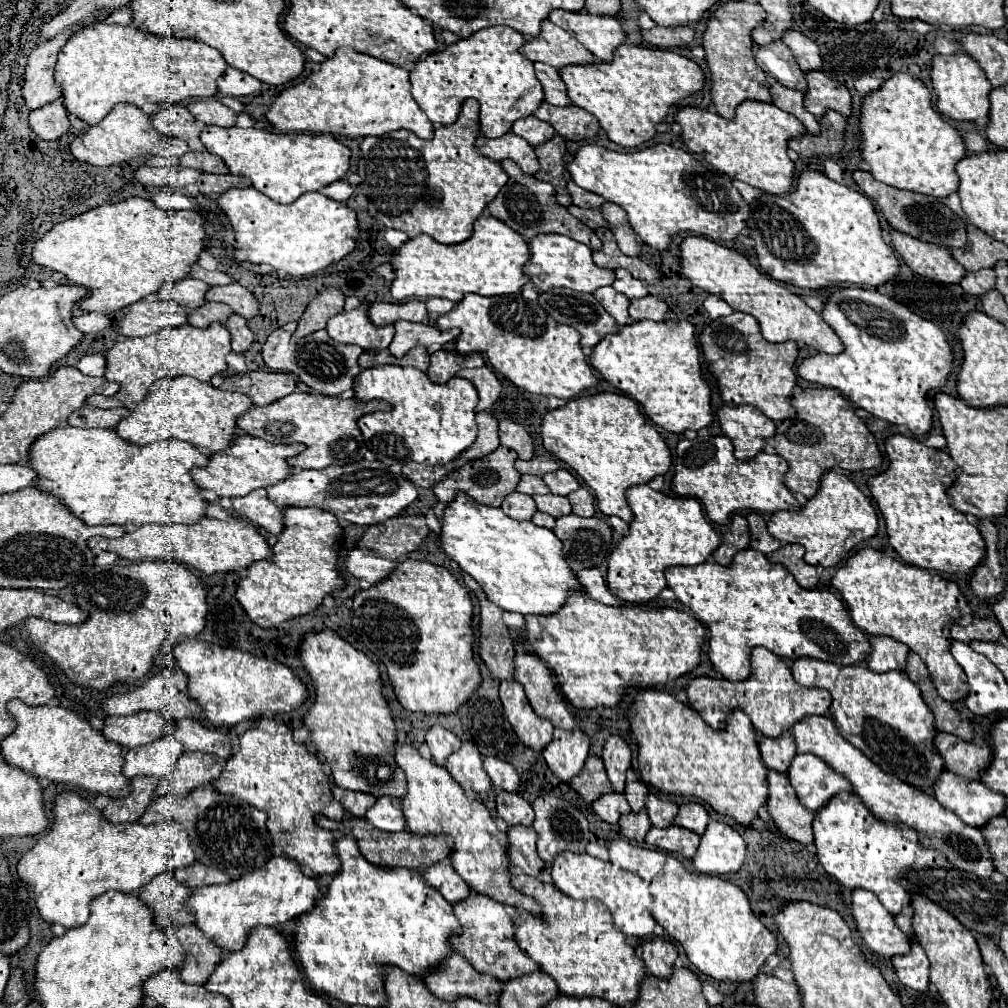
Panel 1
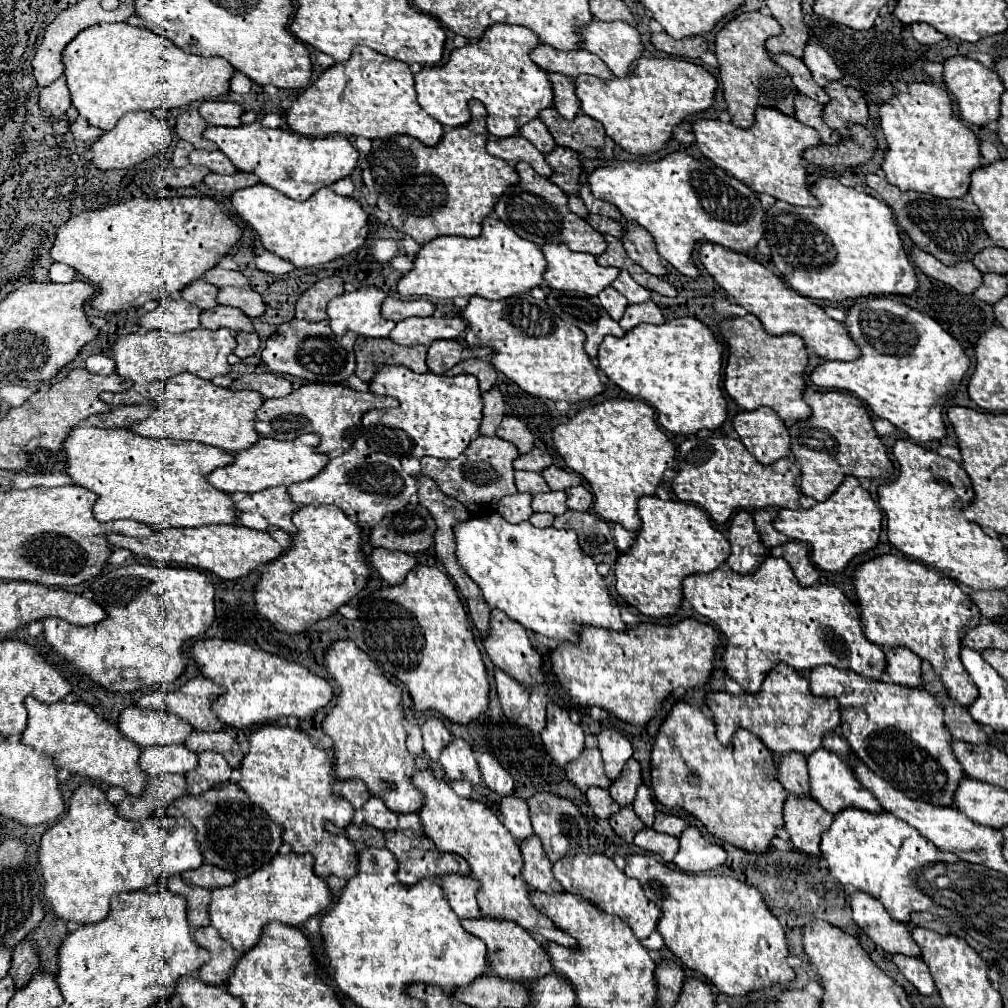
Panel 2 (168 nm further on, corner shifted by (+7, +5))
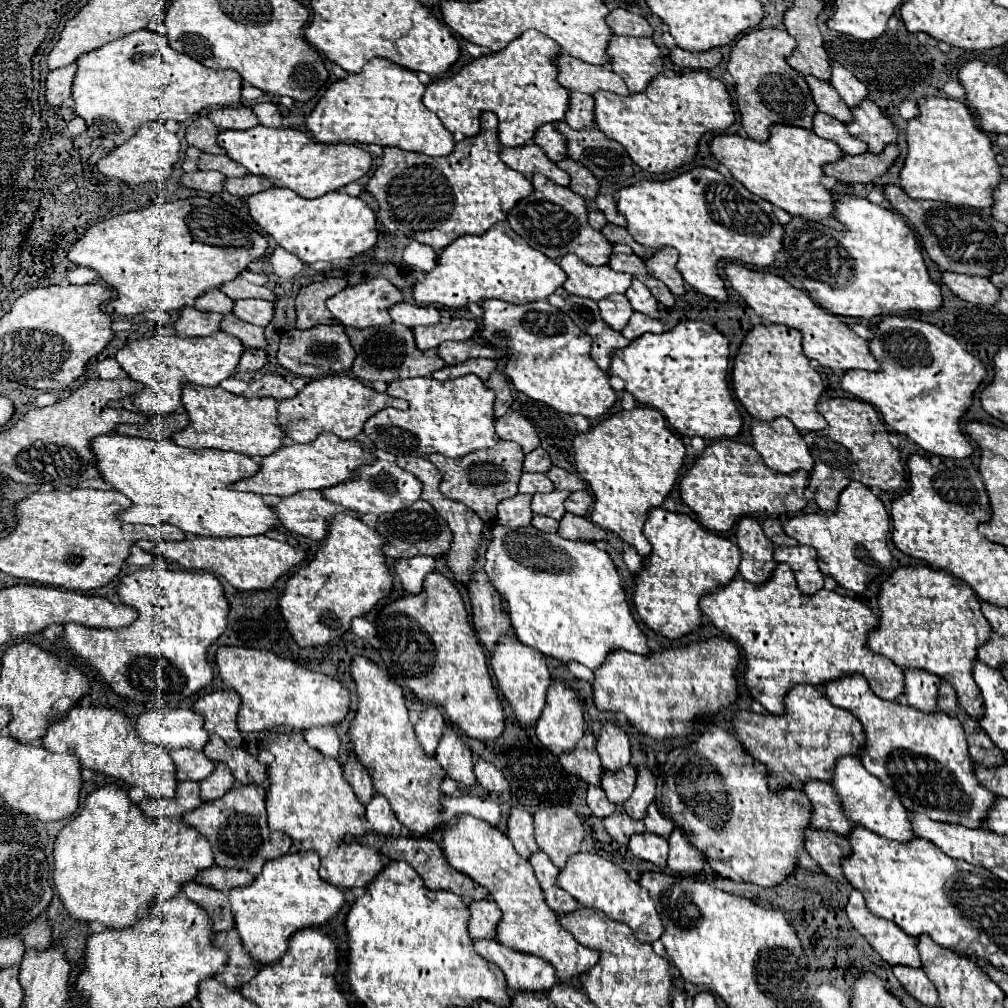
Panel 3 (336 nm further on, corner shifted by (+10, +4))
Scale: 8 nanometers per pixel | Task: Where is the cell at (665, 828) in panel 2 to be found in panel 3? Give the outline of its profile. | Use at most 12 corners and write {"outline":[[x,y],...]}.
{"outline":[[654,804],[648,806],[644,824],[650,832],[668,838],[674,824],[660,816]]}

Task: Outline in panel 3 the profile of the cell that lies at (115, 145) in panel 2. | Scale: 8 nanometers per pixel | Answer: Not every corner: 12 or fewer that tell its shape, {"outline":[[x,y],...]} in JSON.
{"outline":[[162,122],[138,126],[98,160],[128,184],[164,182],[180,140]]}

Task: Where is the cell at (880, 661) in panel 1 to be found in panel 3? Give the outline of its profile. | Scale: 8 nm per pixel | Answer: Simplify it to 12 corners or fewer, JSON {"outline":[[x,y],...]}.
{"outline":[[904,670],[904,702],[936,712],[940,678]]}

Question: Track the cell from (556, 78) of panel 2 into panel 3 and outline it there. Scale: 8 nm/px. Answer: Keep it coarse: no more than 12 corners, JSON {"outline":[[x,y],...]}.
{"outline":[[570,90],[566,124],[582,130],[594,124],[590,94]]}

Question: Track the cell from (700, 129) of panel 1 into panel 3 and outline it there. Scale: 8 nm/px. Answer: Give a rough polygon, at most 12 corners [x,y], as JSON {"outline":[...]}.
{"outline":[[772,124],[766,142],[714,136],[714,158],[752,194],[826,226],[822,164],[842,150]]}

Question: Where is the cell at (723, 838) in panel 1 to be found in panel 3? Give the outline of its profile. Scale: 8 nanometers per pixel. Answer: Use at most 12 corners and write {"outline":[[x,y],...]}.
{"outline":[[680,828],[668,838],[668,868],[698,874],[704,856]]}

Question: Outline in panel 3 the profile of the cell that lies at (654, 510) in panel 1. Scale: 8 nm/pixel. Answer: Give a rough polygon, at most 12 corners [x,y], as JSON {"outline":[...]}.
{"outline":[[648,510],[652,554],[632,602],[676,640],[700,596],[738,572],[738,546],[688,514]]}

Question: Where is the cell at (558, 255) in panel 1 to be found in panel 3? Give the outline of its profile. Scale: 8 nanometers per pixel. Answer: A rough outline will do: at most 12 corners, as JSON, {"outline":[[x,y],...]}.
{"outline":[[560,256],[564,290],[592,300],[624,294],[630,274]]}

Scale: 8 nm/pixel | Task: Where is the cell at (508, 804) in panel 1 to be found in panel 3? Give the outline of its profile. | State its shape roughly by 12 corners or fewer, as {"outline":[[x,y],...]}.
{"outline":[[520,806],[508,814],[508,838],[528,858],[538,850],[532,814]]}

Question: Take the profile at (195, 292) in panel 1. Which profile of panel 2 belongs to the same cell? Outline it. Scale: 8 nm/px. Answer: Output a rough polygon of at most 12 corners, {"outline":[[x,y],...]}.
{"outline":[[203,279],[181,291],[199,309],[219,305],[217,287]]}

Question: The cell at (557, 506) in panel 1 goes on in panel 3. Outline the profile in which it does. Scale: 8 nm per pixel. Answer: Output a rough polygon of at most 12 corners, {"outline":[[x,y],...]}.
{"outline":[[548,492],[532,498],[532,512],[554,520],[564,516],[570,492]]}

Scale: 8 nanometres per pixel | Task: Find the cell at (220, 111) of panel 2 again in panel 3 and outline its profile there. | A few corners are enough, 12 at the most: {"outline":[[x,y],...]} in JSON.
{"outline":[[248,106],[214,108],[208,118],[220,130],[246,130],[258,124]]}

